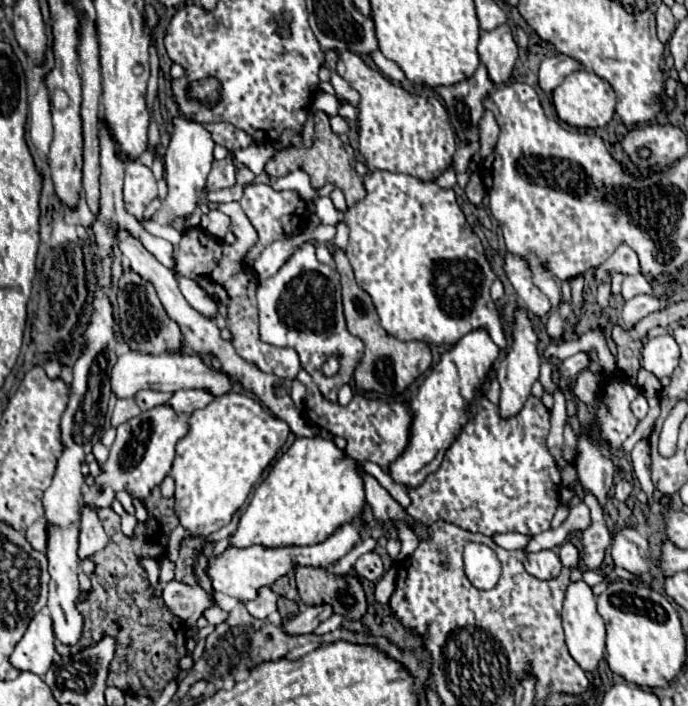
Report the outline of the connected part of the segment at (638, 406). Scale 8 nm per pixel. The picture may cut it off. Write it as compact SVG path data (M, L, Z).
M638 395L638 397L630 403L630 409L632 409L632 413L634 413L638 419L644 419L646 413L648 413L648 403L646 403L646 399L644 399L642 395Z

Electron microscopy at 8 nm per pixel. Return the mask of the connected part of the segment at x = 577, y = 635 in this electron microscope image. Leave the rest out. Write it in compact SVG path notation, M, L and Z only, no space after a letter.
M580 579L580 581L572 581L566 589L566 597L564 597L564 609L562 609L562 623L564 623L564 631L566 631L566 645L570 655L574 657L574 661L588 673L596 673L598 661L604 655L604 639L606 639L606 629L604 629L604 621L600 619L598 611L596 611L596 597L592 593L592 589Z

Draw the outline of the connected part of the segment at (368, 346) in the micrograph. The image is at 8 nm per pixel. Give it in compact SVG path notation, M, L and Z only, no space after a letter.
M334 249L334 261L336 261L336 269L342 277L342 301L344 301L344 317L346 317L348 331L364 341L364 357L358 363L358 367L354 369L356 387L364 389L364 391L376 391L386 399L396 399L406 391L406 387L418 375L422 375L430 367L430 363L432 363L430 347L422 341L406 343L406 341L398 341L396 337L388 335L378 325L378 315L376 315L376 309L370 301L370 295L364 289L356 287L352 267L350 267L346 253L342 249Z

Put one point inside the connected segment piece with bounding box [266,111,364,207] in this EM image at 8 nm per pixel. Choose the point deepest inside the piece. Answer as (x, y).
(328, 159)

